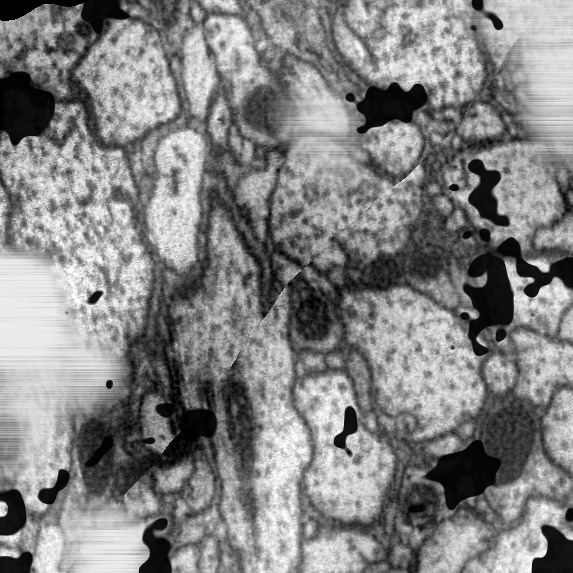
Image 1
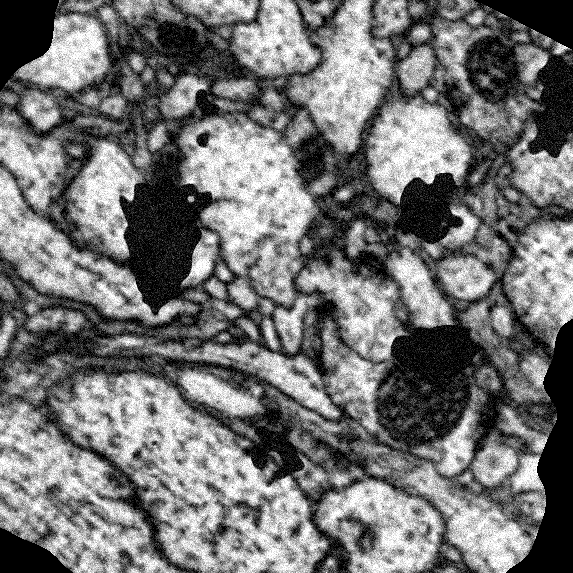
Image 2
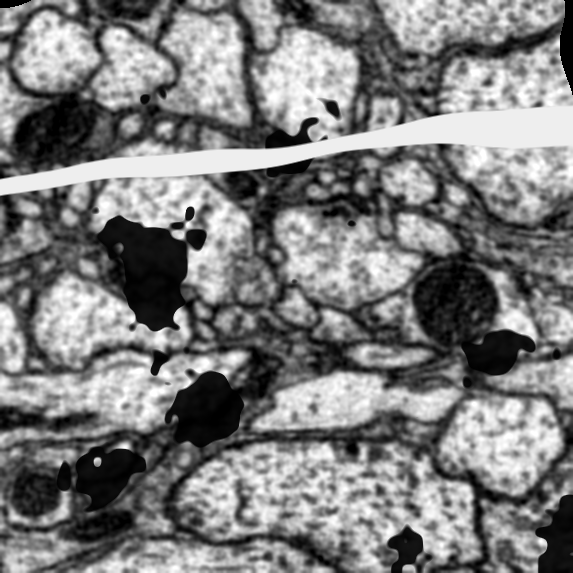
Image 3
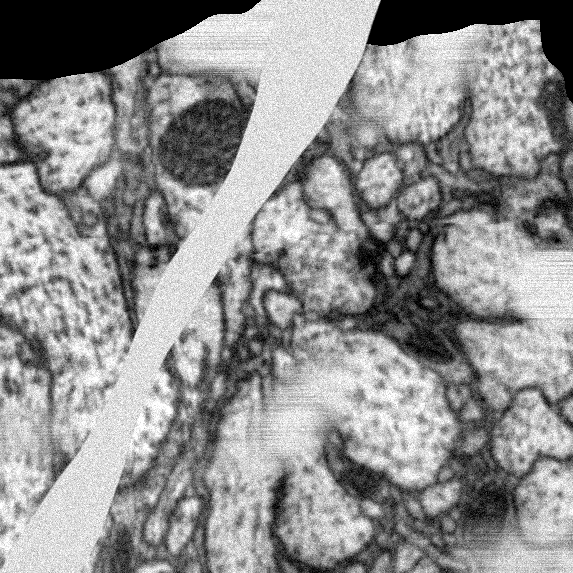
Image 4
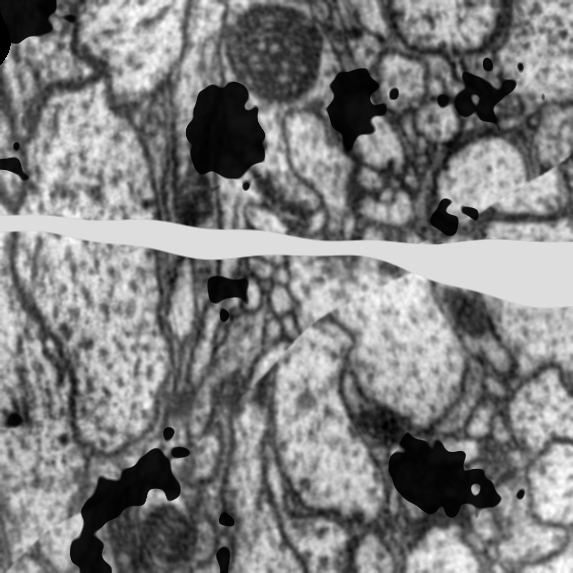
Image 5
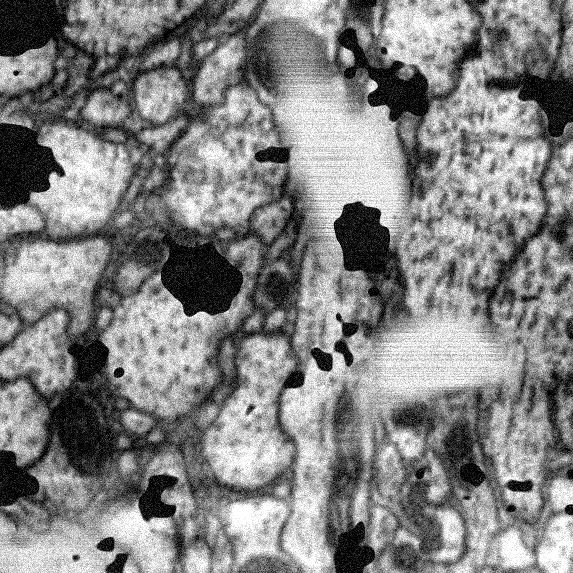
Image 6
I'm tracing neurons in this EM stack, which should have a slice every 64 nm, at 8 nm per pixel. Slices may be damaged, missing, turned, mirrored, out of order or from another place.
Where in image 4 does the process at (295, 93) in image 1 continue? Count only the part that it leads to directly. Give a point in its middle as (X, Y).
(328, 189)

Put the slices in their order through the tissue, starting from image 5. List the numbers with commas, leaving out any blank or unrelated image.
5, 2, 4, 3, 6, 1

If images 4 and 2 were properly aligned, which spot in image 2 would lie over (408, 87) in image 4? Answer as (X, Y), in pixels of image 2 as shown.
(557, 294)

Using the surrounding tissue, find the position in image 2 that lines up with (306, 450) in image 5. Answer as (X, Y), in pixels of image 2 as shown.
(110, 227)

